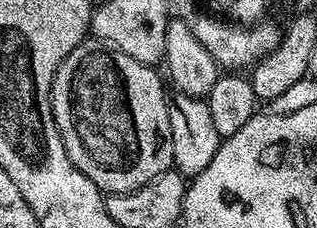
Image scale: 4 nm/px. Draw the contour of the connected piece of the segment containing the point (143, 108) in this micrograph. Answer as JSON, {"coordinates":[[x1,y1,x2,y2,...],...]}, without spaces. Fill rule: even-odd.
{"coordinates":[[93,39,79,43,56,71,50,102,68,159,72,159,72,163,84,171,84,175,88,175,103,194,131,193,167,173,173,166,170,102,168,92,162,86,163,74,158,74,158,71,155,66,140,63,132,59,132,55,124,55,124,51]]}

